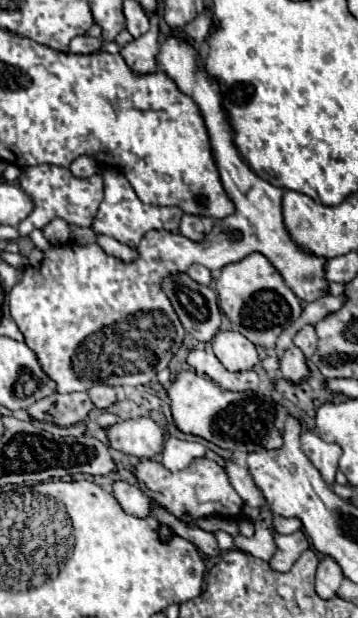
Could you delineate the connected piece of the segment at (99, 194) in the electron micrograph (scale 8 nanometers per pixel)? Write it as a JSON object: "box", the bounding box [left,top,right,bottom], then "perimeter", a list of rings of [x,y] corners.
{"box":[17,165,103,237],"perimeter":[[[57,165],[23,167],[21,175],[19,175],[19,185],[35,201],[35,211],[17,225],[17,231],[21,237],[29,235],[35,227],[43,229],[49,221],[53,221],[57,217],[65,219],[69,225],[91,227],[93,217],[95,217],[95,213],[103,201],[103,179],[101,179],[101,175],[79,179],[69,169],[57,167]]]}

